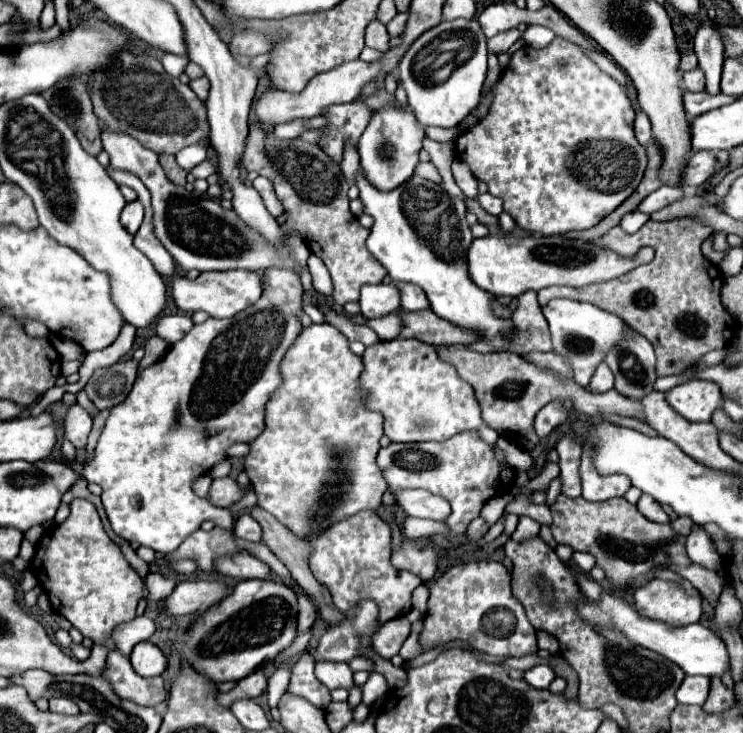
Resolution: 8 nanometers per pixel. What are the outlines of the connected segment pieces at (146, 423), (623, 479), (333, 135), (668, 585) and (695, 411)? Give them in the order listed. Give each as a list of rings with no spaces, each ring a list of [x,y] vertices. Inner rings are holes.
[[[267,268],[263,272],[263,294],[255,304],[235,318],[209,318],[207,322],[193,326],[193,330],[173,344],[159,362],[141,370],[129,398],[125,398],[117,410],[109,412],[95,448],[95,458],[85,466],[71,462],[71,468],[77,474],[103,488],[101,500],[105,512],[121,538],[167,554],[191,532],[197,532],[205,520],[213,520],[217,526],[231,532],[231,512],[213,506],[209,500],[197,498],[193,482],[207,474],[215,464],[227,460],[227,450],[233,444],[251,442],[263,432],[265,404],[283,382],[279,364],[303,328],[301,298],[303,286],[295,272],[289,272],[289,268]]]
[[[589,444],[583,446],[583,458],[581,458],[581,482],[583,482],[583,498],[591,502],[603,502],[609,498],[623,496],[629,488],[631,482],[627,476],[599,476],[591,458],[589,458]]]
[[[365,84],[357,100],[349,104],[333,104],[325,108],[325,112],[321,112],[321,116],[327,118],[327,126],[325,126],[327,132],[317,144],[329,158],[341,162],[347,142],[353,148],[357,148],[357,140],[365,132],[373,116],[373,110],[365,104],[365,100],[375,92],[377,92],[377,84]]]
[[[651,580],[647,586],[639,588],[633,596],[633,604],[637,608],[637,612],[645,618],[651,618],[651,620],[661,620],[669,626],[687,626],[687,624],[693,624],[693,622],[699,622],[701,620],[701,596],[697,594],[697,590],[689,584],[689,582],[681,582],[681,584],[675,584],[675,582],[667,582],[667,580]]]
[[[689,380],[671,388],[665,398],[683,418],[689,418],[691,422],[709,422],[713,410],[721,404],[721,390],[713,382]]]

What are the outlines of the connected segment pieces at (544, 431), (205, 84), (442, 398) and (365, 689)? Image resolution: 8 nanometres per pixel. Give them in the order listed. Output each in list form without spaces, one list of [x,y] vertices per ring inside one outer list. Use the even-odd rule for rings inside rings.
[[[553,402],[553,404],[547,404],[545,408],[539,410],[539,414],[535,416],[535,430],[541,438],[549,436],[551,430],[559,424],[563,424],[567,420],[567,410],[563,408],[561,402]]]
[[[203,76],[203,78],[193,80],[191,86],[193,86],[193,92],[195,92],[203,102],[205,102],[205,100],[207,100],[207,94],[209,94],[209,80]]]
[[[419,340],[377,342],[365,350],[363,364],[365,364],[365,370],[359,382],[361,382],[361,388],[365,388],[369,394],[367,408],[379,410],[385,416],[385,434],[391,438],[391,442],[423,442],[423,440],[443,442],[465,430],[477,430],[481,438],[492,445],[499,438],[498,432],[483,424],[479,402],[473,396],[473,388],[457,376],[457,370],[451,364],[443,362],[437,356],[435,346],[429,346]]]
[[[372,672],[367,682],[361,687],[362,691],[362,703],[367,706],[371,706],[375,700],[378,700],[388,690],[388,685],[385,677],[376,672]]]

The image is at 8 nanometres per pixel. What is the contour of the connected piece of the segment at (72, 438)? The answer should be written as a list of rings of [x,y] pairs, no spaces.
[[[73,404],[65,416],[65,438],[75,448],[85,448],[89,432],[91,432],[91,416],[79,404]]]

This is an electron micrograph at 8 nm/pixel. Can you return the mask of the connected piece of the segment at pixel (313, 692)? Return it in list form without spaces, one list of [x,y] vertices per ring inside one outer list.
[[[303,652],[299,662],[293,666],[291,670],[291,682],[287,692],[301,696],[305,700],[309,700],[311,704],[315,704],[317,708],[325,708],[331,702],[331,694],[329,690],[315,678],[313,674],[313,666],[315,660],[311,656],[311,652]]]

